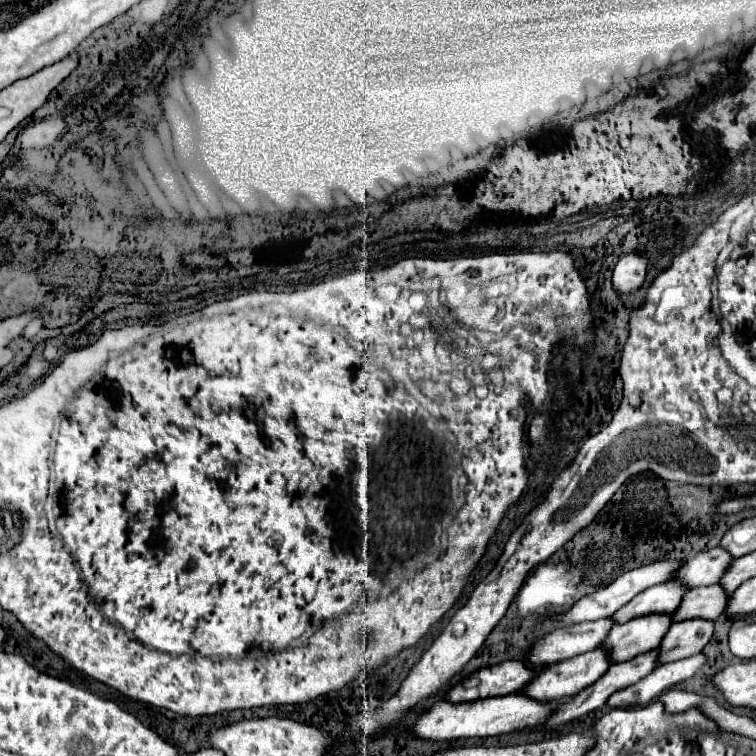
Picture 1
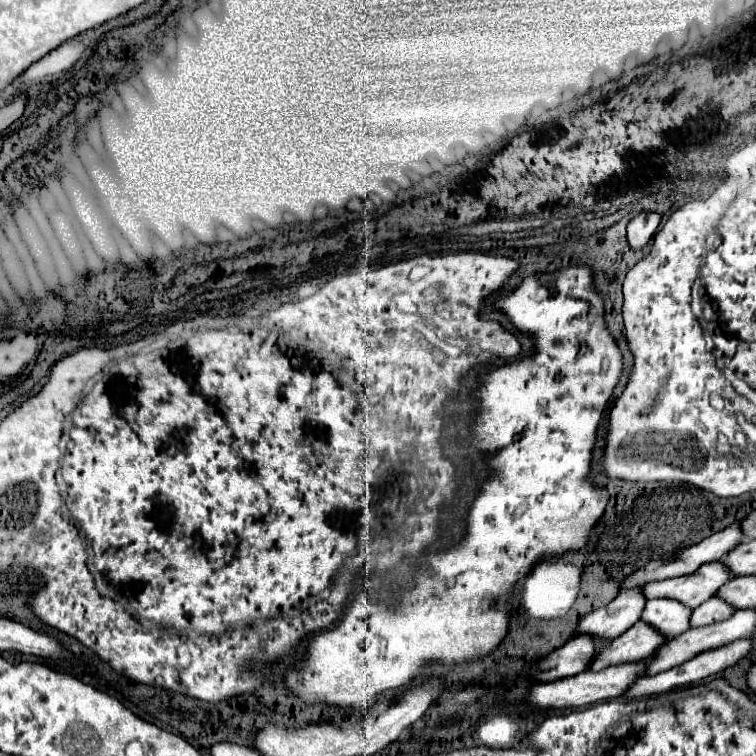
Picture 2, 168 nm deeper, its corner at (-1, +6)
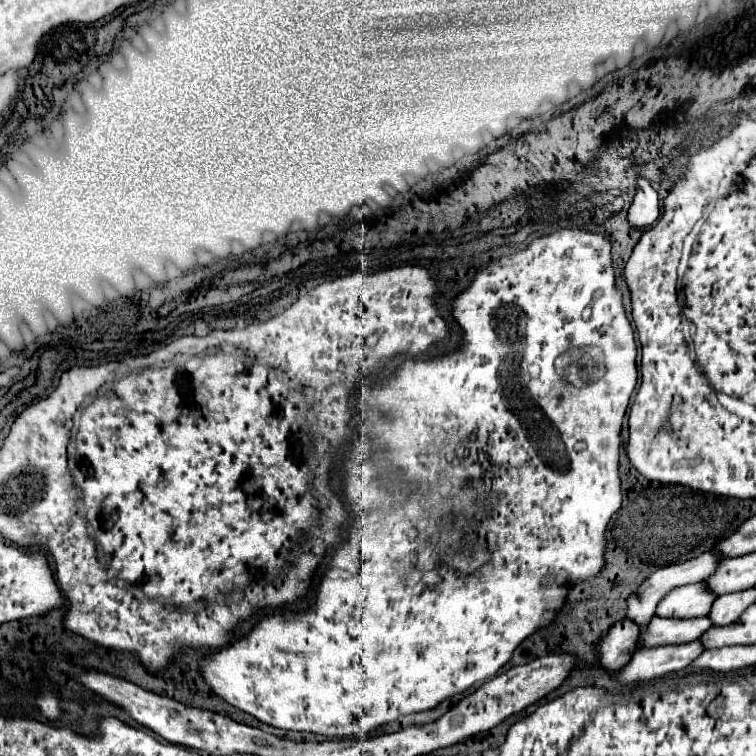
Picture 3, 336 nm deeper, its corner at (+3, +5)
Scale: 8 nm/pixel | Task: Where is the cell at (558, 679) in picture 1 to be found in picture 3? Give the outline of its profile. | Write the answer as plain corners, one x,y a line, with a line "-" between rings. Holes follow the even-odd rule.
654,616
646,626
642,626
638,646
640,648
654,648
654,646
688,644
688,642
694,642
710,626
712,626
712,622
708,618
670,620
670,618

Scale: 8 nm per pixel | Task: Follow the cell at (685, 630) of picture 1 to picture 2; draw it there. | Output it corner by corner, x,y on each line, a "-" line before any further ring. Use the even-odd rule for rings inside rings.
712,597
710,601
702,603
700,607
694,609
690,625
692,627
704,627
704,625
712,625
718,621
728,619
734,613
734,607
728,605
722,597

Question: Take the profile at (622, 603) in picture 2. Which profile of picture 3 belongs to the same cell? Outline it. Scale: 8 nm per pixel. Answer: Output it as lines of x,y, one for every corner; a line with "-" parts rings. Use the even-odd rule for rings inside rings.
704,552
698,558
656,570
640,584
640,590
628,596
626,618
638,622
638,626
646,626
646,622
650,622
650,618
654,616
656,604
662,600
666,592
670,592
676,586
692,584
708,578
716,570
718,562
720,562
718,556

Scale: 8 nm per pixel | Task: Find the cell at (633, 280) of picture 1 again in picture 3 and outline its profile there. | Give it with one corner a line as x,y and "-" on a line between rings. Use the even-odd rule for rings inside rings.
640,178
638,180
638,190
634,196
634,202
628,210
628,224
632,228
648,228
652,226
660,216
660,206
658,206
658,192
650,186
648,180

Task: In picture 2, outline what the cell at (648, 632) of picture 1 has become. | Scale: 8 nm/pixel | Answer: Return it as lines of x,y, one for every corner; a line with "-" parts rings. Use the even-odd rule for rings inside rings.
650,599
642,613
642,619
656,627
666,637
678,637
690,627
692,609
676,599

